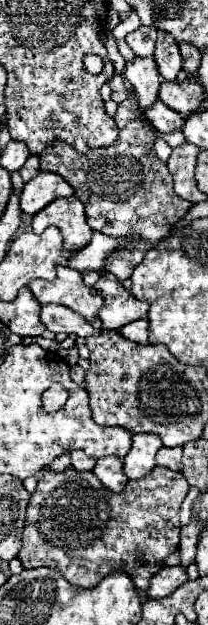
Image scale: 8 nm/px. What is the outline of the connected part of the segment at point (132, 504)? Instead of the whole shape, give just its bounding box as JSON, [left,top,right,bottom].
[17,467,187,591]

